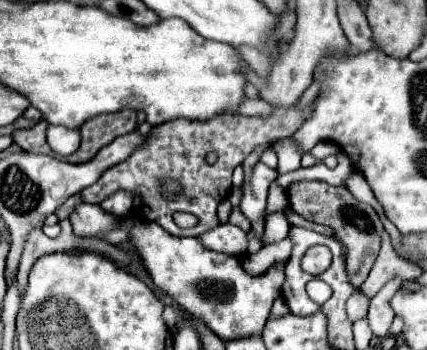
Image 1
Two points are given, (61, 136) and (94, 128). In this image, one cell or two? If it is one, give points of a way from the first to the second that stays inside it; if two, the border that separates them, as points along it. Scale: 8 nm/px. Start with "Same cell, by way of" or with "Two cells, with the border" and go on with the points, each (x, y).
Two cells, with the border (59, 157), (66, 157), (67, 155), (72, 155), (73, 153), (75, 153), (75, 151), (79, 150), (82, 141), (82, 133), (80, 132), (80, 128)

